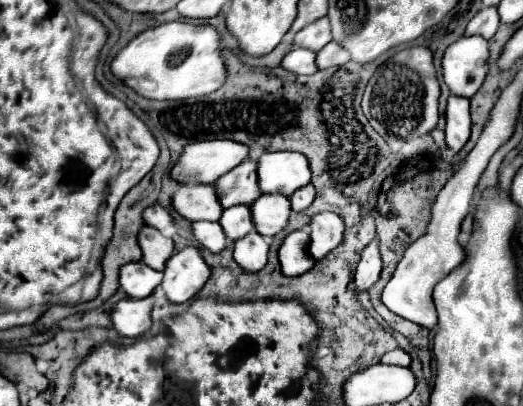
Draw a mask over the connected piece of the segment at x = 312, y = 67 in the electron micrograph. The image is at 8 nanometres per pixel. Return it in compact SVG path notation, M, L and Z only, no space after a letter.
M293 48L285 54L281 66L295 74L315 74L319 68L315 64L315 52L305 48Z

